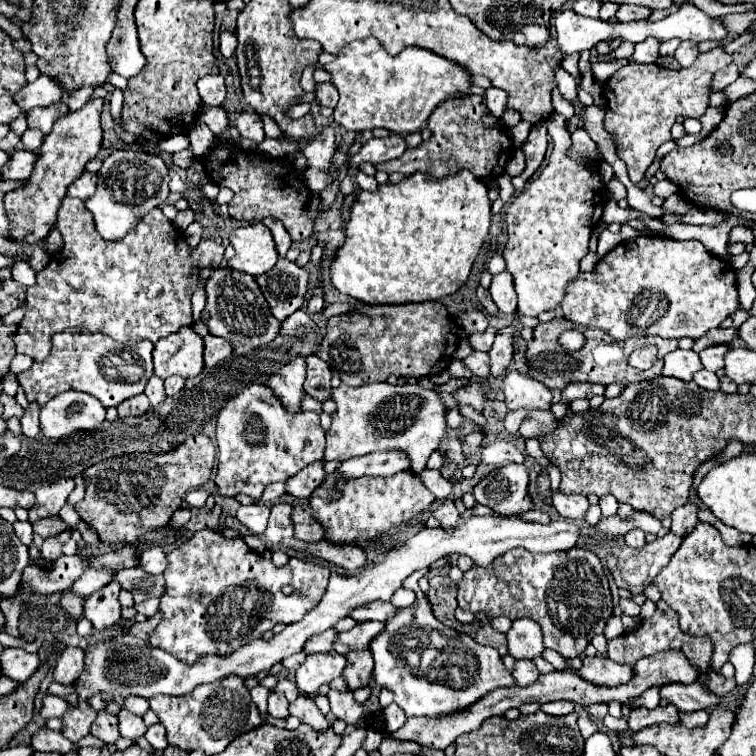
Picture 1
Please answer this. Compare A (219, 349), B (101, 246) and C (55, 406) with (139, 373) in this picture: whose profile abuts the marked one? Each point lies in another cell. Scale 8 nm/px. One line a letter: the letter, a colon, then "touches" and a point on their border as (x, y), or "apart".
A: apart
B: touches (92, 333)
C: touches (79, 391)

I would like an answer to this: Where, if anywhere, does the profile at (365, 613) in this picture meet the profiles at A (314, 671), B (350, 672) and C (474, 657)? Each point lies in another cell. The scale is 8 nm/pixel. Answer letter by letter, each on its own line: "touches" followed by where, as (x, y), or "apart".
A: apart
B: apart
C: touches (394, 615)

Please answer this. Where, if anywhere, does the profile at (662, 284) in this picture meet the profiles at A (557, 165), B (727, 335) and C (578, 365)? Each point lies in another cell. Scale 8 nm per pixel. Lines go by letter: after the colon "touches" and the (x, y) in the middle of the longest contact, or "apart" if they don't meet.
A: touches (567, 287)
B: touches (707, 331)
C: touches (628, 337)

